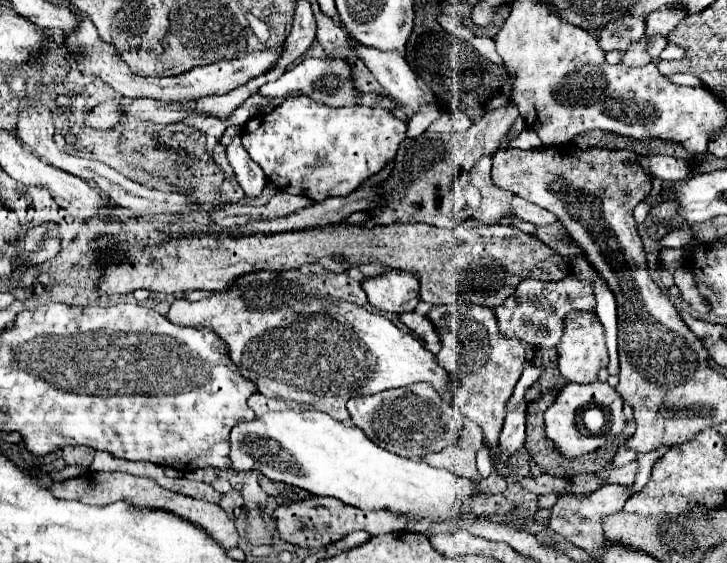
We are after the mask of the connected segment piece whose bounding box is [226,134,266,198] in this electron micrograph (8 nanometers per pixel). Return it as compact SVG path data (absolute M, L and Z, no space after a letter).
M240 134L230 142L230 146L226 148L226 154L228 154L230 166L234 168L236 180L242 186L246 198L260 198L266 186L266 176L260 170L260 166L256 166L256 162L252 162L248 152L244 150L240 142Z

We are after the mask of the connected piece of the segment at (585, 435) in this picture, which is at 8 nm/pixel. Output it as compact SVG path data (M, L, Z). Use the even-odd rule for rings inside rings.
M568 382L556 396L554 404L546 410L544 414L544 422L546 422L546 434L550 440L554 440L556 448L568 456L568 458L576 458L588 452L594 452L606 444L614 440L616 434L624 428L626 420L624 420L624 412L622 412L622 398L618 394L616 388L612 388L608 382L590 382L590 384L576 384L576 382ZM588 408L600 408L606 416L606 426L608 426L608 434L593 436L590 432L586 432L584 422L582 422L582 412Z

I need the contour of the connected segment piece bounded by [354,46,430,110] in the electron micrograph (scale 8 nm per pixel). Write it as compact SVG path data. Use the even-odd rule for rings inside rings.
M358 46L354 48L354 56L366 64L366 68L382 84L388 96L398 104L410 106L414 110L430 104L418 88L414 72L398 52L380 52L374 48Z

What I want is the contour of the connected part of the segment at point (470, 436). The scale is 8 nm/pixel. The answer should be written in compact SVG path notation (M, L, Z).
M464 418L464 430L460 434L460 440L438 454L426 454L424 462L428 462L430 466L436 466L436 468L448 468L456 476L478 478L476 452L482 446L484 446L482 428L476 426L472 420Z

